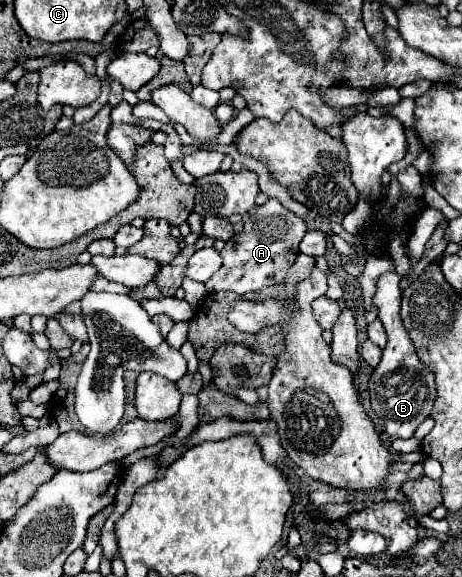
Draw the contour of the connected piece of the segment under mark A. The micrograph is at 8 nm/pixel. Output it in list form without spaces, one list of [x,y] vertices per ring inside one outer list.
[[[270,198],[262,206],[254,206],[244,218],[244,230],[234,234],[224,250],[220,270],[206,282],[208,292],[258,292],[268,286],[282,284],[288,268],[298,256],[298,244],[306,234],[306,224],[292,212],[288,212],[276,198]]]

